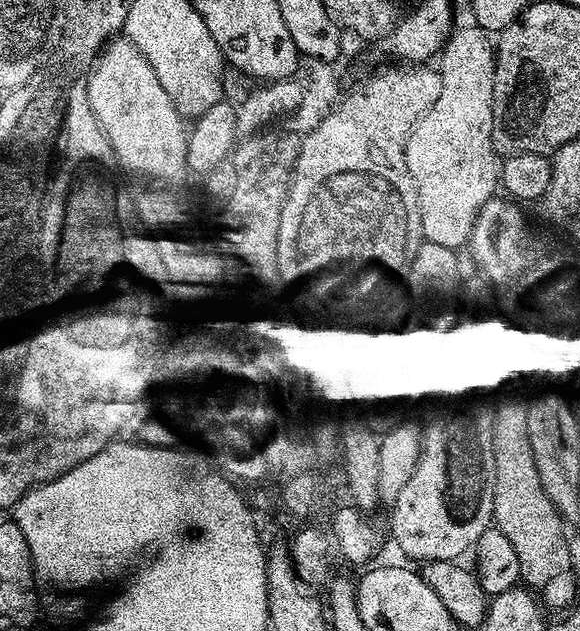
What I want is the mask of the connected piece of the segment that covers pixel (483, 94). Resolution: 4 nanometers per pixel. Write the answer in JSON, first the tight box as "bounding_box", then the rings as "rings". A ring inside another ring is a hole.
{"bounding_box":[404,25,498,249],"rings":[[[475,25],[457,26],[439,52],[439,59],[442,93],[438,93],[438,101],[434,101],[429,111],[413,125],[410,137],[404,142],[404,152],[410,177],[416,186],[421,236],[429,243],[460,249],[460,246],[463,248],[469,242],[475,219],[498,191],[498,156],[492,148],[492,94],[496,53],[489,32]]]}

